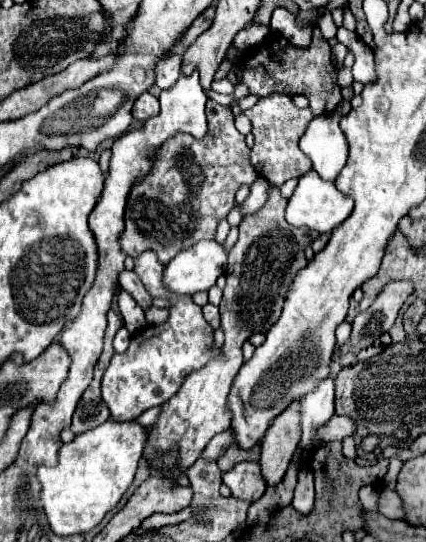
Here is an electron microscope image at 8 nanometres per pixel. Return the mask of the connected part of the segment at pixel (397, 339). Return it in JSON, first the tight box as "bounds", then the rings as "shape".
{"bounds":[388,301,408,343],"shape":[[[406,301],[406,305],[402,307],[402,311],[400,311],[400,315],[398,315],[396,323],[394,323],[394,327],[388,331],[388,333],[390,333],[390,337],[392,337],[392,343],[404,343],[404,341],[408,339],[408,335],[406,335],[404,327],[402,327],[402,313],[404,313],[404,309],[406,309],[406,307],[408,307],[408,301]]]}

